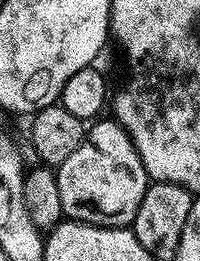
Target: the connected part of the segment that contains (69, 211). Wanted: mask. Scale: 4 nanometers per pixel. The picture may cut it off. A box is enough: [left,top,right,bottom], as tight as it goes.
[56,120,150,229]

